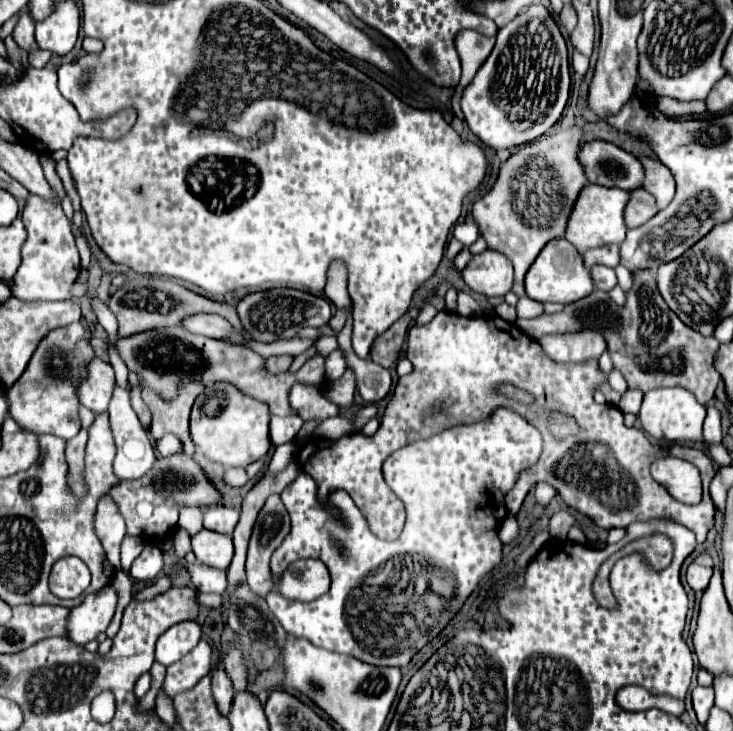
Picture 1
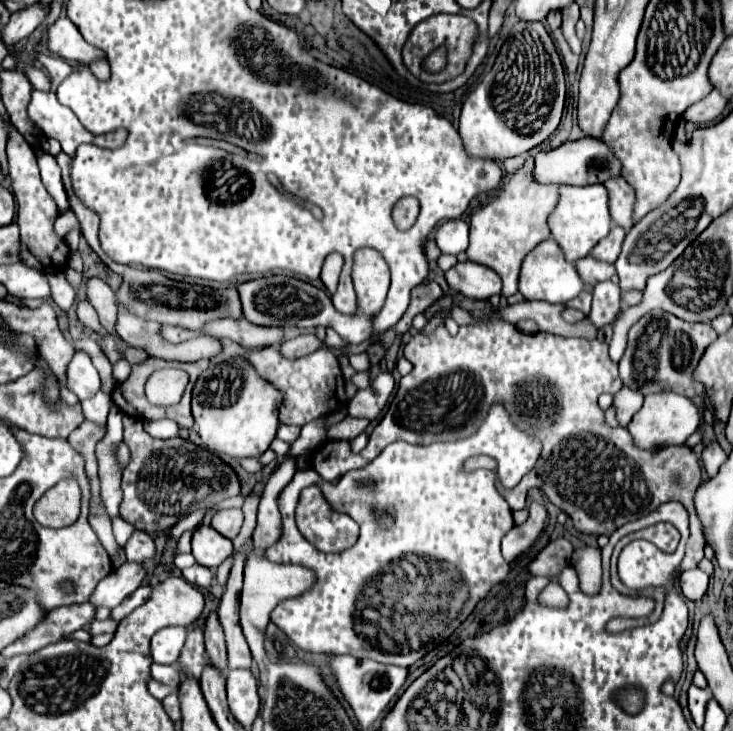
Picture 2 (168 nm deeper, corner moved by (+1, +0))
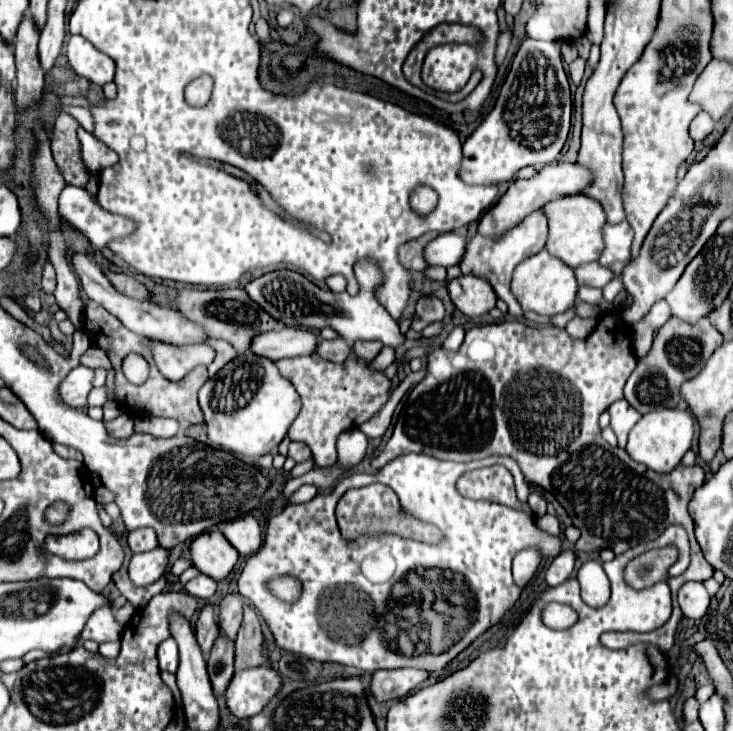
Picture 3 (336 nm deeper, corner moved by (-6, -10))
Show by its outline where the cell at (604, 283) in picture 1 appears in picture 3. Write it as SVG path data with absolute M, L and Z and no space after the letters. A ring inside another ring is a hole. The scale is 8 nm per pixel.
M598 261L580 265L580 267L576 267L574 273L576 273L578 285L588 285L588 287L598 287L598 289L604 289L604 285L616 277L610 267L604 267Z

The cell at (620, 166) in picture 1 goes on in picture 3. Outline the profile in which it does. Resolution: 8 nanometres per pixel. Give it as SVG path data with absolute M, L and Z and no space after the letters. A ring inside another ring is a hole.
M566 161L550 163L550 165L542 167L532 179L516 179L510 185L510 189L502 195L502 199L490 211L486 211L482 215L480 225L478 225L478 233L482 233L482 235L502 235L504 231L516 227L532 211L542 209L552 199L582 193L588 187L588 183L592 183L592 171L588 171L584 165L580 165L576 161L574 163L566 163Z

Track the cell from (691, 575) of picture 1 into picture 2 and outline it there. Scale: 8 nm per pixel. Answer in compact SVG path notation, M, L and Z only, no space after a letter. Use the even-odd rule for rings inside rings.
M693 569L693 571L683 571L679 575L679 587L685 599L689 601L699 601L705 593L707 593L707 585L709 585L709 577L707 573L703 573L701 569Z

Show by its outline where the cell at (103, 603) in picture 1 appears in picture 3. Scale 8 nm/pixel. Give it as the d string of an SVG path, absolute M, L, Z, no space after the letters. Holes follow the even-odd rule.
M156 547L148 553L132 555L128 565L128 575L134 587L146 587L154 581L158 581L164 575L164 569L168 565L168 549Z

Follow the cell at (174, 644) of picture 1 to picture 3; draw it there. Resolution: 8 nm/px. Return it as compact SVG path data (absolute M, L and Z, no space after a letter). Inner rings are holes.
M172 637L160 643L158 661L160 661L160 671L174 673L178 669L178 643Z

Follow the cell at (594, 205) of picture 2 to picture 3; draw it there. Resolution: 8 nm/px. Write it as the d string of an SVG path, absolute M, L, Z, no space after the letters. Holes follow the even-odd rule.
M586 195L560 197L560 199L544 205L544 213L548 217L548 227L550 227L550 237L548 237L546 249L552 255L562 259L572 269L576 269L584 263L598 261L600 251L604 249L602 227L606 225L606 215L604 215L604 209L600 207L600 203L596 203L596 199L586 197Z

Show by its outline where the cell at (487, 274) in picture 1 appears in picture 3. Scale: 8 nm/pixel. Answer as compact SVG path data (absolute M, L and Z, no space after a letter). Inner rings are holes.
M460 275L448 283L452 303L468 317L480 317L496 307L496 293L486 279L476 275Z

